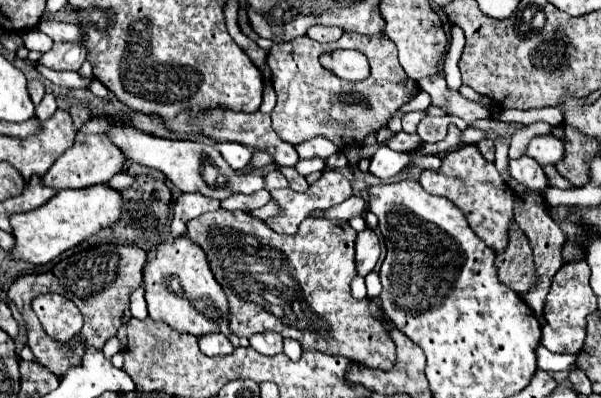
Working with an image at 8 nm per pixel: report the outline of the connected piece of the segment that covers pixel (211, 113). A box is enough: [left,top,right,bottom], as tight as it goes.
[161,107,299,167]

